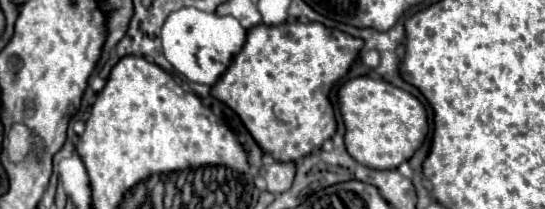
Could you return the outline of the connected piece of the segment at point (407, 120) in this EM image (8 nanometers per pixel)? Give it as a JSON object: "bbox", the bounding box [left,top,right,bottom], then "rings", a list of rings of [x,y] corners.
{"bbox":[338,75,430,169],"rings":[[[366,75],[350,79],[338,97],[346,125],[346,149],[360,165],[370,165],[370,169],[396,169],[422,147],[430,129],[428,113],[408,91]]]}

